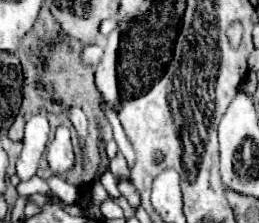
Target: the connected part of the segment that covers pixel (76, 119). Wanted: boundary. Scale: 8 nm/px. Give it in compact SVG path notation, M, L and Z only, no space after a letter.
M66 107L66 115L68 115L68 119L72 121L72 125L76 127L76 131L78 131L78 141L80 141L80 149L84 151L84 135L88 133L88 131L86 131L84 111L80 111L78 107Z

